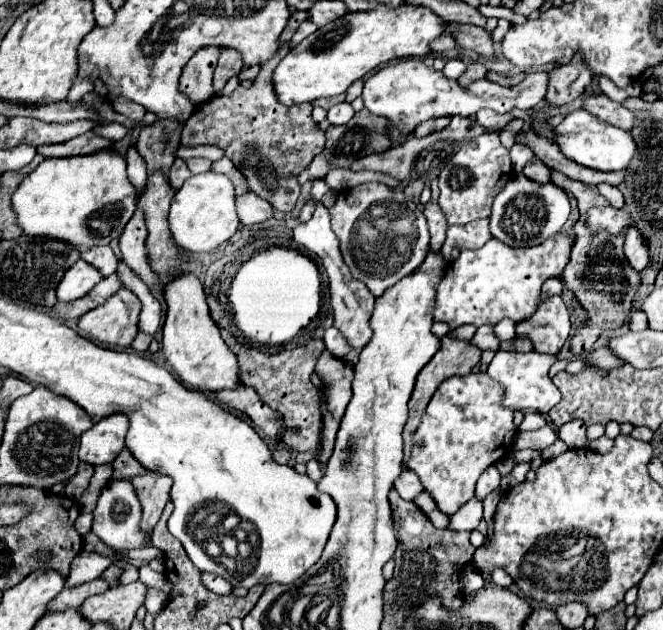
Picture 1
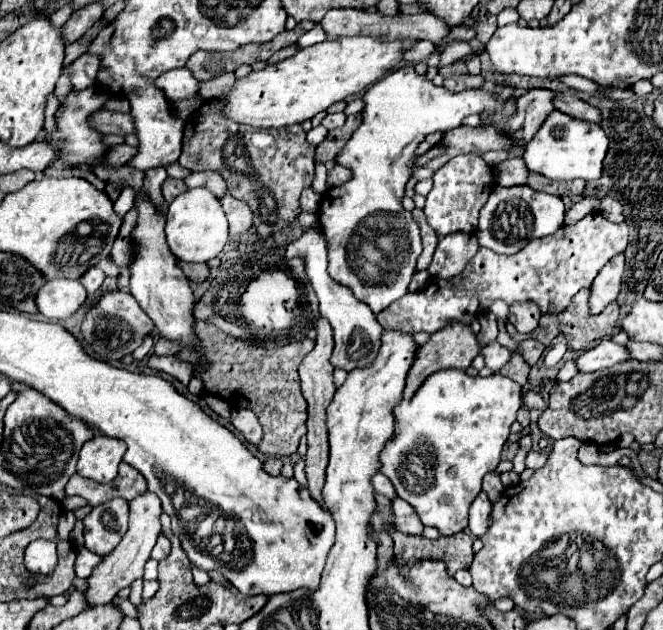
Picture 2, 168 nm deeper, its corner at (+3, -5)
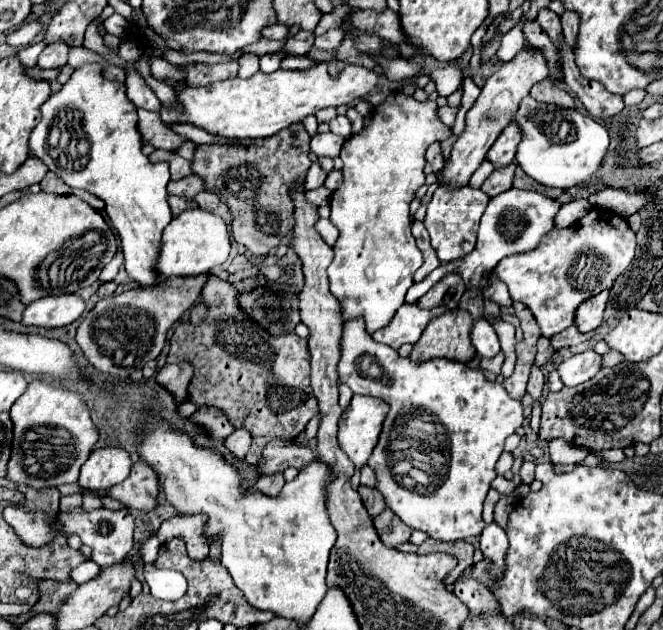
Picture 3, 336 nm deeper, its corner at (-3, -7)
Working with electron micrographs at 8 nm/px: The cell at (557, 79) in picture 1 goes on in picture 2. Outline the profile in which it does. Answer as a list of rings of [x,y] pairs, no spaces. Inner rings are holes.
[[[530,88],[526,90],[524,96],[518,98],[518,112],[502,130],[514,138],[520,140],[530,140],[542,126],[542,122],[556,110],[554,108],[554,98],[558,92],[548,90],[548,88]]]

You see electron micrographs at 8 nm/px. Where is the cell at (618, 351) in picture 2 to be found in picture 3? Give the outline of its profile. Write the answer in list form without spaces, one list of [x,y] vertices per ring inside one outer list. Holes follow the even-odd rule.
[[[586,350],[582,354],[570,356],[568,360],[564,360],[558,366],[558,374],[564,386],[572,388],[578,386],[590,378],[594,378],[594,374],[600,370],[600,356],[594,350]]]

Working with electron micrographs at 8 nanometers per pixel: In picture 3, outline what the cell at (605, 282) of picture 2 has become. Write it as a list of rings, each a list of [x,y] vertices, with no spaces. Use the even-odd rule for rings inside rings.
[[[600,292],[600,296],[594,296],[592,300],[586,300],[584,304],[580,304],[574,316],[574,324],[580,334],[592,332],[602,324],[606,302],[608,302],[608,292]]]

